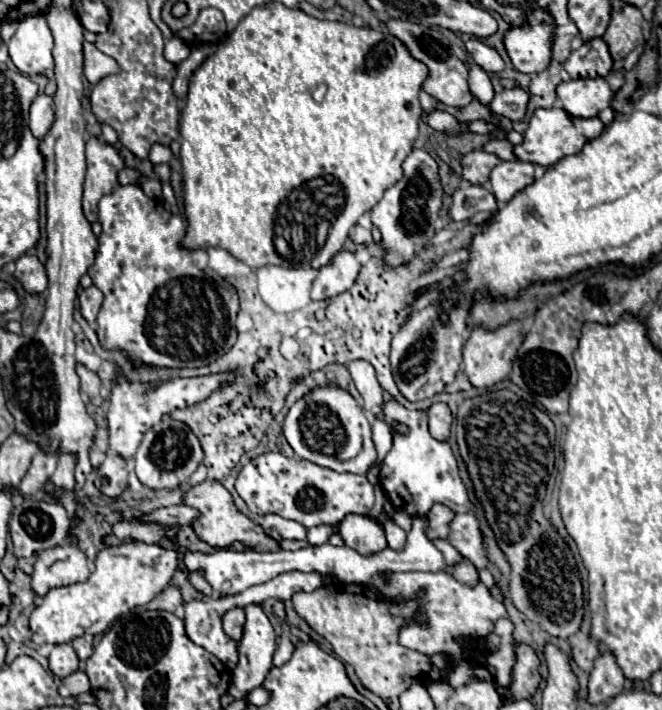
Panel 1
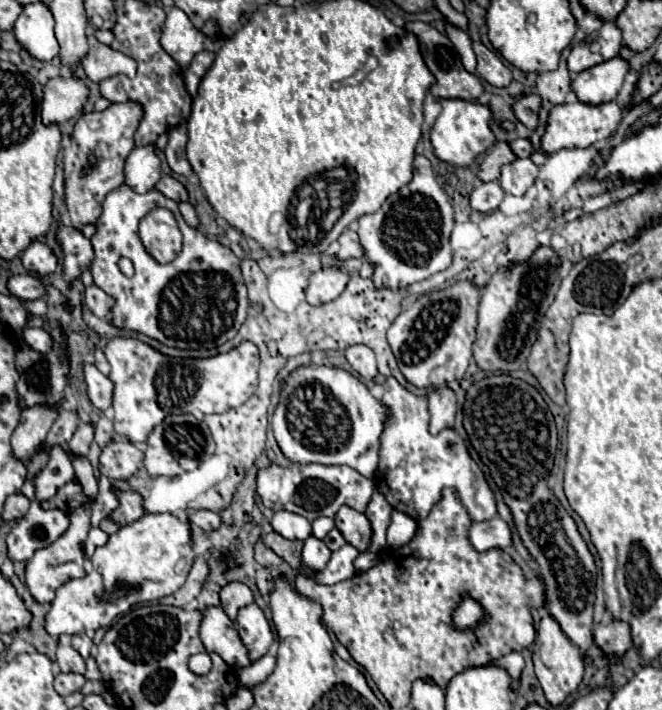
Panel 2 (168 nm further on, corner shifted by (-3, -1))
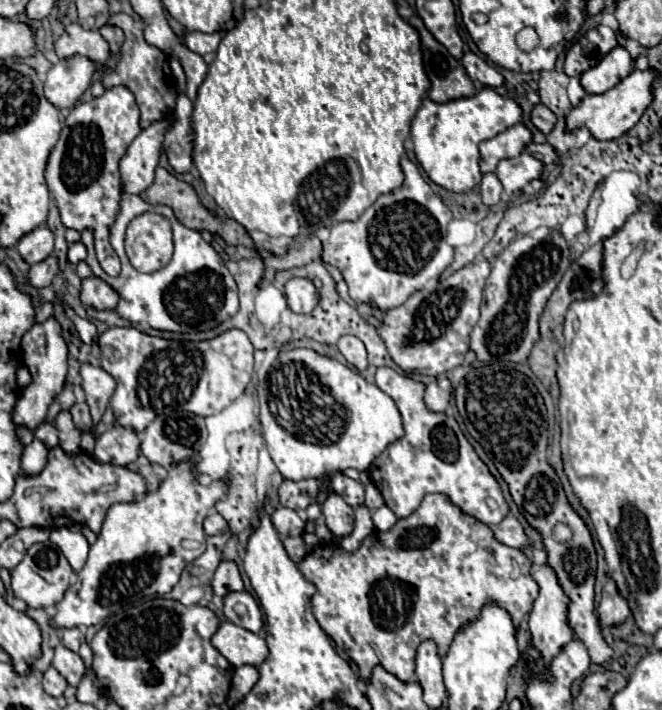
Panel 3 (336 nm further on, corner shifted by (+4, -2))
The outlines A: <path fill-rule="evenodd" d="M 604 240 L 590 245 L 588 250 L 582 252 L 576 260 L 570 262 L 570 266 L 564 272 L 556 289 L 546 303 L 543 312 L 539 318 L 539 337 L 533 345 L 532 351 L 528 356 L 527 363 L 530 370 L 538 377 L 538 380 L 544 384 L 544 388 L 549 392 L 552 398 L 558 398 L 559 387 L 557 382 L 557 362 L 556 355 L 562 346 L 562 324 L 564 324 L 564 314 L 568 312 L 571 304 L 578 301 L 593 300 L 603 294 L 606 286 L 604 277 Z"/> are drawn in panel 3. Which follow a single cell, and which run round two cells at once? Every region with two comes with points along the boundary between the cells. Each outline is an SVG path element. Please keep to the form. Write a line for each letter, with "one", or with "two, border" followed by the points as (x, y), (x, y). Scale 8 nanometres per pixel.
A: one

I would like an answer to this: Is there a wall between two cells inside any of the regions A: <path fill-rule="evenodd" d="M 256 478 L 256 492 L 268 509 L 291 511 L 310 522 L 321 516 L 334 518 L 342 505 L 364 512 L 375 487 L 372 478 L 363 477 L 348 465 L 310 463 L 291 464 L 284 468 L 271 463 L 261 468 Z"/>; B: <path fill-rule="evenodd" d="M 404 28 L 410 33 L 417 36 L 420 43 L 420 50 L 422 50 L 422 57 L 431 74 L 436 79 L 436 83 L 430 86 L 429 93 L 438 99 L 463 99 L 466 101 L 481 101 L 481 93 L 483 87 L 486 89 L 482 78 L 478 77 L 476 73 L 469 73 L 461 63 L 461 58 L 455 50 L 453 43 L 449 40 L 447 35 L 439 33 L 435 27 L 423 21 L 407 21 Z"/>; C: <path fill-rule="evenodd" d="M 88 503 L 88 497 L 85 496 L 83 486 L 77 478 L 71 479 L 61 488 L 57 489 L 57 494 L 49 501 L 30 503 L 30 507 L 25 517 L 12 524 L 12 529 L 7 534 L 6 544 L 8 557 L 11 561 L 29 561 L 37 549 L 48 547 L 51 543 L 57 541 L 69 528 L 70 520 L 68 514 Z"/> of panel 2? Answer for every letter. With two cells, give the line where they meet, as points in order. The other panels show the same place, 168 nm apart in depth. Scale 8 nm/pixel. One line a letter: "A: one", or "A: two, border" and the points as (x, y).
A: one
B: one
C: two, border (41, 504), (42, 508), (59, 508), (68, 513)

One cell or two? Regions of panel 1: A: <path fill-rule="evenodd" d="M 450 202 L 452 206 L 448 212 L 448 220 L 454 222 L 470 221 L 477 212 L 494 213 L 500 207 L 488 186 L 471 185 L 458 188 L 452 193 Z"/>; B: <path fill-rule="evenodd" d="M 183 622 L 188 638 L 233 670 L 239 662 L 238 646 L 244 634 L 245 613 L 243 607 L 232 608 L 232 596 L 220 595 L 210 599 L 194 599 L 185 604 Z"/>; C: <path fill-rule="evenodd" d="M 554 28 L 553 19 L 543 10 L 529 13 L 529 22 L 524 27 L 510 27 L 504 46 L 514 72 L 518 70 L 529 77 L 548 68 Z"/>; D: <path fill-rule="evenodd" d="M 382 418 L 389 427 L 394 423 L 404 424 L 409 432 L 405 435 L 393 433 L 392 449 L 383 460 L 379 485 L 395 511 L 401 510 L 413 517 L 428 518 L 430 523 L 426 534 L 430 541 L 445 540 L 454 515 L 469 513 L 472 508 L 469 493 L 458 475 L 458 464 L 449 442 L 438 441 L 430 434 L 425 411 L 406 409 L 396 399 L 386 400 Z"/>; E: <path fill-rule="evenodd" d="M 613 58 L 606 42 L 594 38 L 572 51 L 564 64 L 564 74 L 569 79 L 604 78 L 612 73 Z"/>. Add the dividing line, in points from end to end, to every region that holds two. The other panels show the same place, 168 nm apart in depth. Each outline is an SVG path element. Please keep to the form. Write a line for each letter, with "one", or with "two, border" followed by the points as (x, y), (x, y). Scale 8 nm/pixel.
A: one
B: two, border (231, 609), (221, 618), (222, 629), (236, 643)
C: one
D: two, border (455, 513), (449, 507), (436, 503), (427, 512), (427, 516)
E: one

